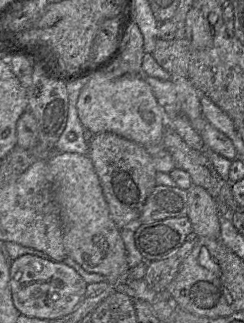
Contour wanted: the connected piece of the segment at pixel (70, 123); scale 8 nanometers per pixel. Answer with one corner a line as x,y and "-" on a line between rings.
80,78
76,81
66,83
68,117
66,127
55,144
56,152
72,152
88,155
88,143
84,136
85,128
79,119
77,110
77,101
87,80
88,78

